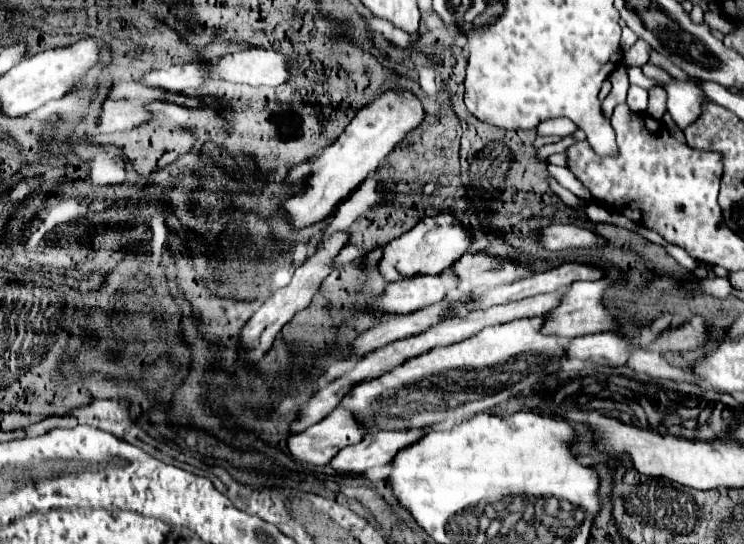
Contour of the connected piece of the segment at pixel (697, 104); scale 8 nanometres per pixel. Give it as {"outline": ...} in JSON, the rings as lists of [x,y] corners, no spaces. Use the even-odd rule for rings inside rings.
{"outline":[[[645,63],[643,73],[649,79],[655,79],[657,83],[663,85],[663,89],[667,91],[669,113],[681,129],[685,129],[693,121],[697,121],[703,111],[703,105],[711,101],[699,85],[695,85],[691,81],[679,81],[653,63]]]}

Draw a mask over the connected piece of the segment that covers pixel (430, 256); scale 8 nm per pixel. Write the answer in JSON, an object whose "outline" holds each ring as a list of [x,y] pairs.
{"outline":[[[439,213],[435,217],[423,217],[411,231],[385,245],[381,259],[381,273],[387,281],[397,281],[411,275],[437,275],[459,261],[473,245],[473,231],[461,223],[455,213]]]}

